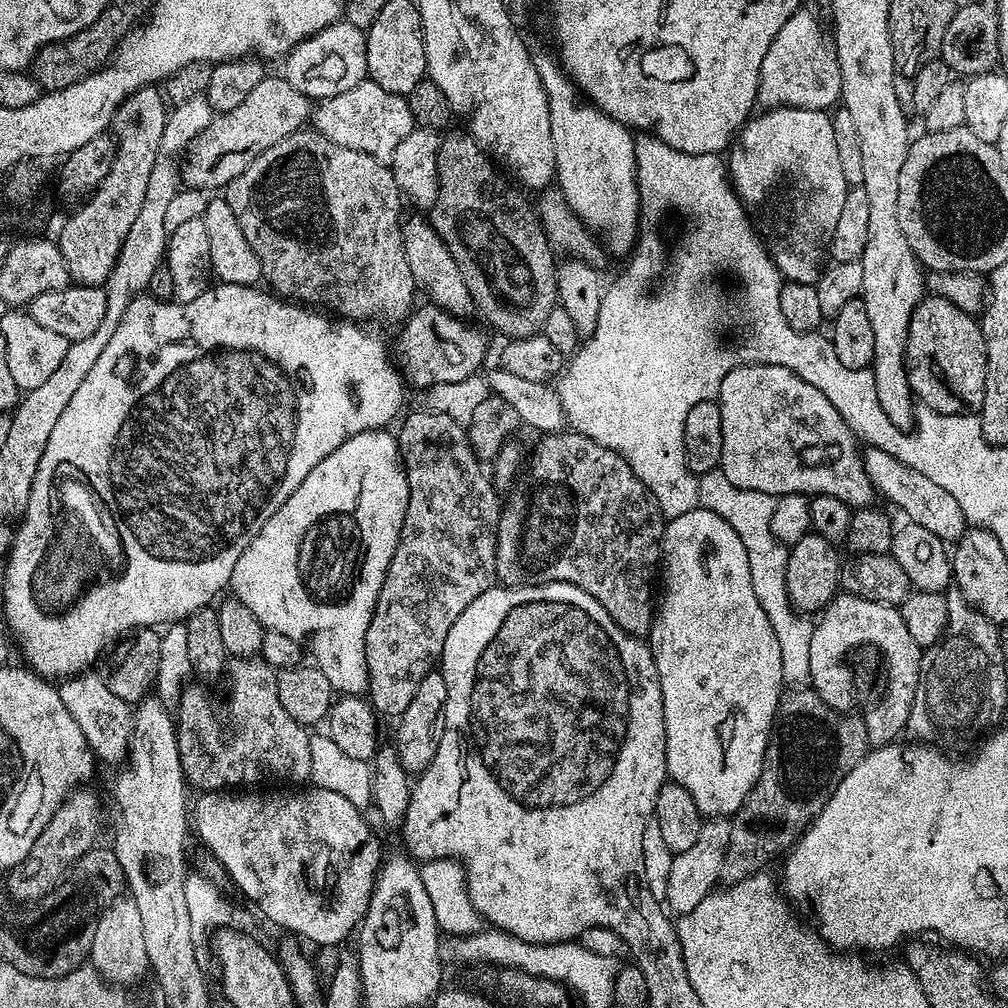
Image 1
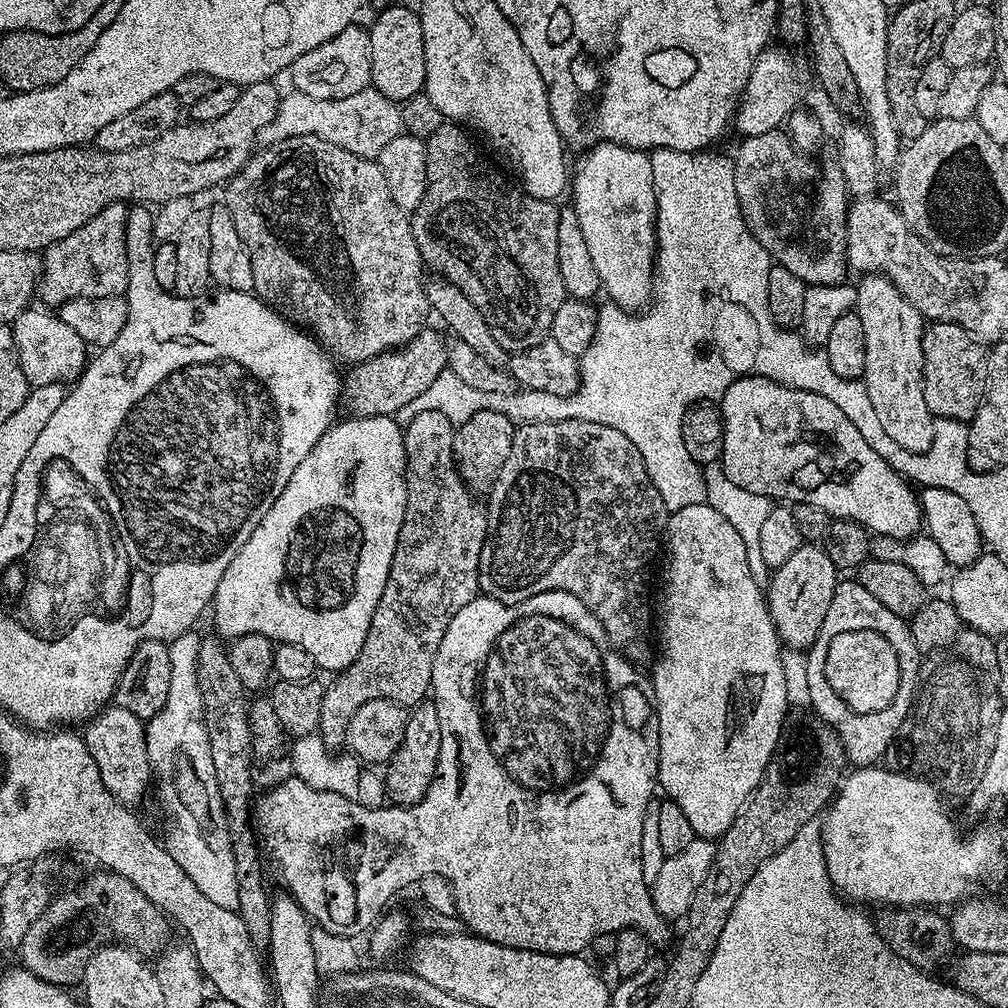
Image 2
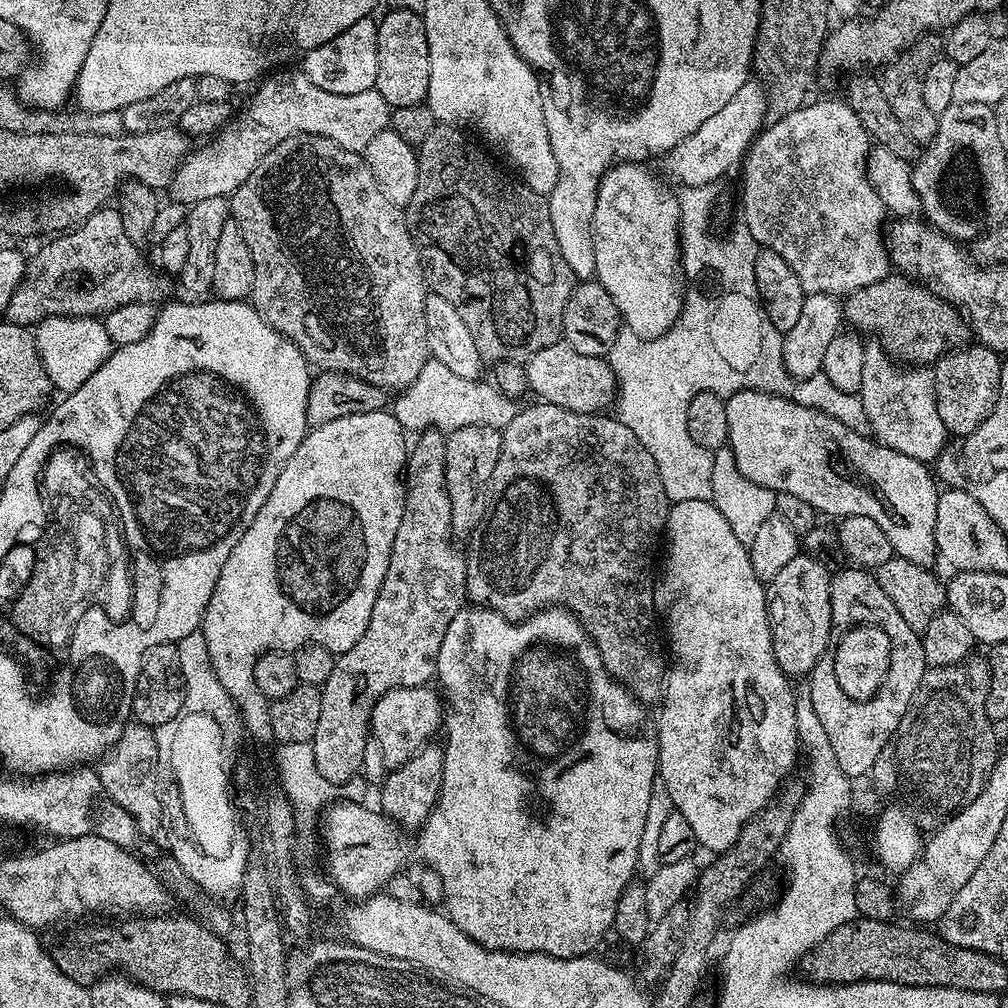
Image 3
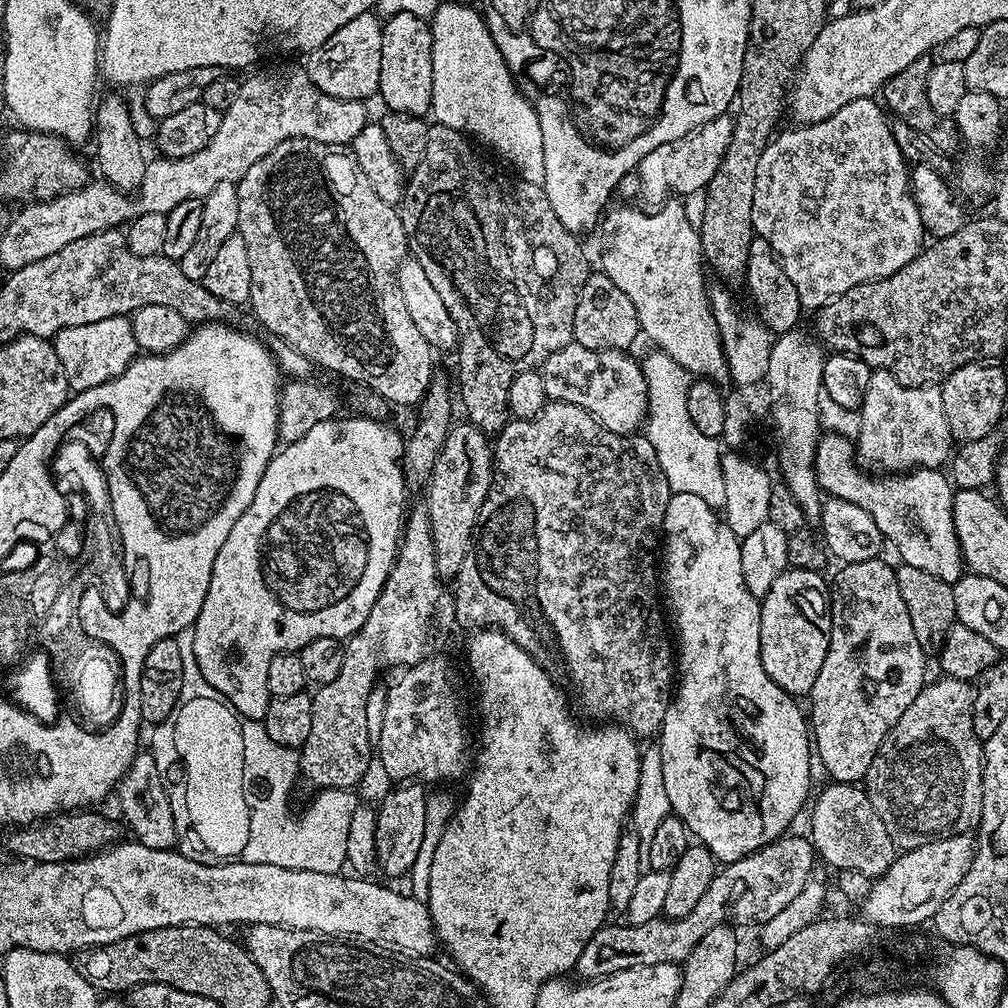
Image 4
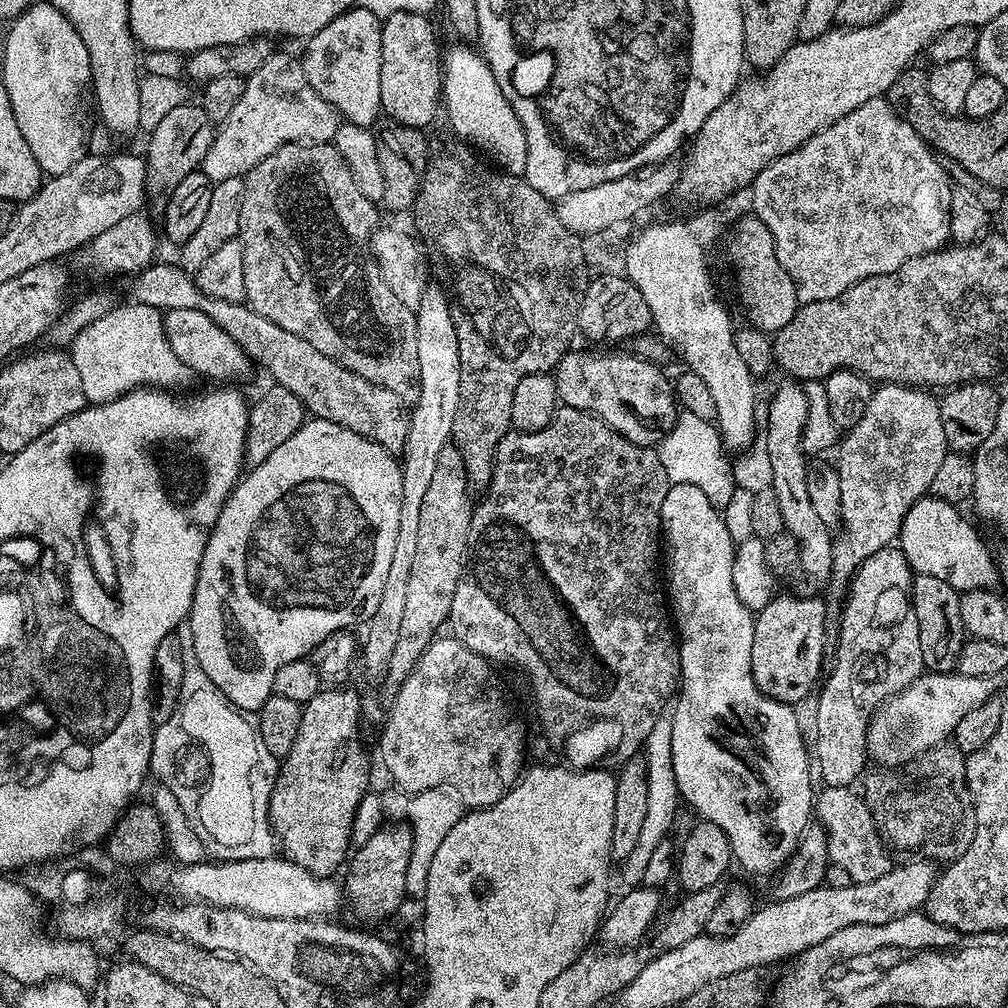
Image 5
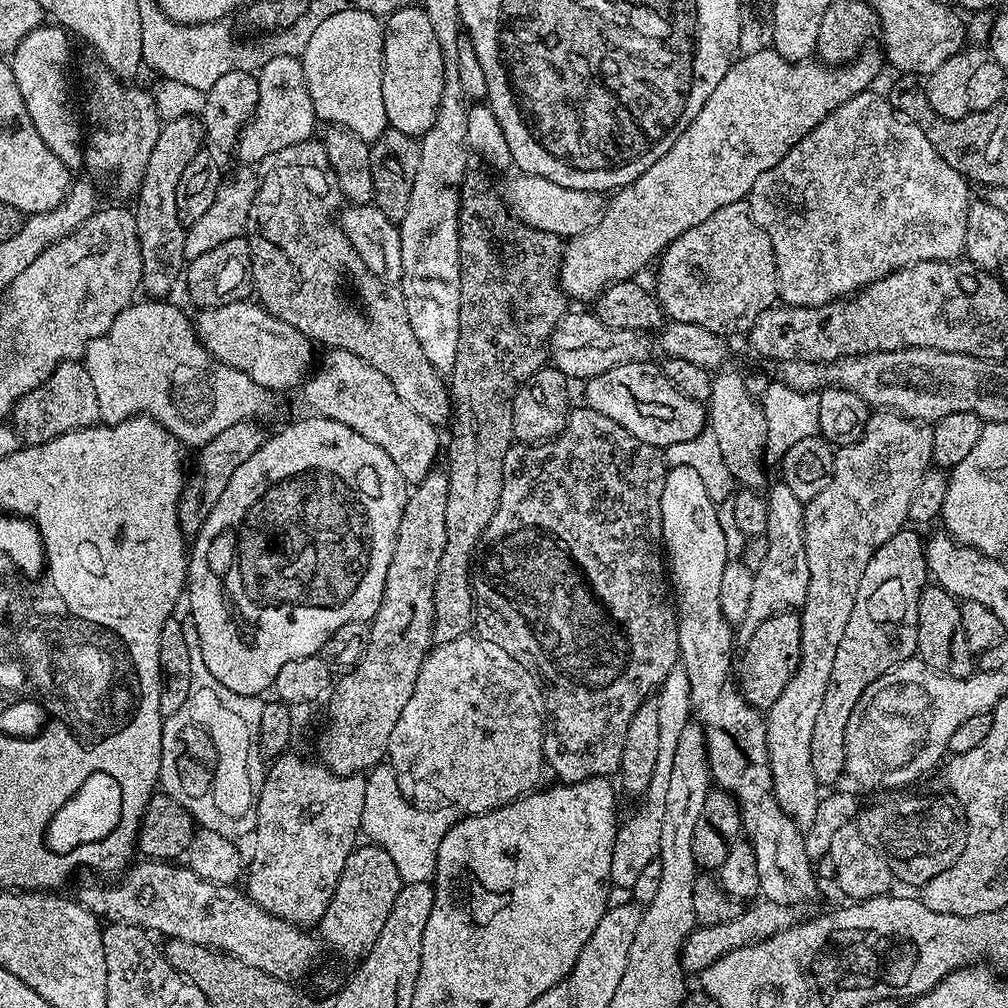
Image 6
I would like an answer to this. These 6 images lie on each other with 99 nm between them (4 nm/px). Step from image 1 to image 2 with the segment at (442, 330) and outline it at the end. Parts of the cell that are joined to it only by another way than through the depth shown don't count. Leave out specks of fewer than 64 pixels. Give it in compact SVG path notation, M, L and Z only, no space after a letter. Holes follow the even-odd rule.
M421 330L410 342L391 352L384 352L362 364L353 364L342 380L339 399L349 408L353 417L395 417L406 402L414 402L448 368L448 344L436 332Z

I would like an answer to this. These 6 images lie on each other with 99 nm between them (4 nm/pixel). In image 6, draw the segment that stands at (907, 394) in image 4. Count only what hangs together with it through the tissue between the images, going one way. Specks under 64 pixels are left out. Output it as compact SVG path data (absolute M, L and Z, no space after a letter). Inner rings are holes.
M876 410L869 415L866 430L858 442L835 449L832 481L826 490L822 490L822 494L818 494L818 498L807 501L804 509L804 541L806 562L810 562L810 590L806 590L806 602L798 612L802 626L800 661L794 678L786 682L786 690L778 694L778 702L774 702L774 706L766 712L772 792L784 813L801 830L808 829L814 822L822 799L822 788L816 783L814 766L810 762L810 738L814 734L814 718L818 718L818 710L822 710L822 698L826 698L826 686L830 686L830 670L834 670L838 642L842 642L842 634L846 634L846 622L850 622L850 614L854 611L858 585L862 583L862 574L866 574L870 558L874 558L876 551L909 523L910 502L914 502L914 494L918 494L922 478L932 467L931 427L918 420L907 420L897 412Z

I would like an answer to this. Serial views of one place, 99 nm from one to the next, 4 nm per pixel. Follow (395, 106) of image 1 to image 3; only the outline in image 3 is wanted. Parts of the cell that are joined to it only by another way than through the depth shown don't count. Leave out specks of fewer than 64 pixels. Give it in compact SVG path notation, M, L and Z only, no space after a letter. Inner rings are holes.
M288 70L269 75L259 85L261 88L253 94L244 113L241 116L239 113L227 125L217 144L208 144L197 152L196 149L189 151L170 185L171 199L175 203L191 206L206 202L206 198L231 197L238 186L254 174L254 166L262 162L264 155L274 150L278 142L291 136L324 136L346 150L363 153L364 148L370 146L371 139L389 127L388 103L375 88L362 90L362 94L330 94L330 90L314 86L303 70L284 71Z

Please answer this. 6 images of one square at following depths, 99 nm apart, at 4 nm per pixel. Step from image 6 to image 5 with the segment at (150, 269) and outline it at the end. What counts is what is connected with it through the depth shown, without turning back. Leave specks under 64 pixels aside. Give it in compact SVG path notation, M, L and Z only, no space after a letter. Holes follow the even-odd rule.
M187 102L174 108L157 124L147 137L146 188L161 198L167 197L173 188L186 178L186 174L197 171L203 165L206 154L212 145L214 121L206 114L199 103Z

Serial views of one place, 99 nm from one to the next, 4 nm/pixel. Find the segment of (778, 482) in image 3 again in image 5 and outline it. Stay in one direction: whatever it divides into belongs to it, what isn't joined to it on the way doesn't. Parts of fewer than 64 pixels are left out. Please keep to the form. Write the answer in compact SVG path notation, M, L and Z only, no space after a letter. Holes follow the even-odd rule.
M927 495L906 514L900 527L898 547L913 573L930 574L942 578L958 593L973 592L979 588L995 589L998 584L998 564L984 545L982 537L976 534L976 528L960 513L957 505Z

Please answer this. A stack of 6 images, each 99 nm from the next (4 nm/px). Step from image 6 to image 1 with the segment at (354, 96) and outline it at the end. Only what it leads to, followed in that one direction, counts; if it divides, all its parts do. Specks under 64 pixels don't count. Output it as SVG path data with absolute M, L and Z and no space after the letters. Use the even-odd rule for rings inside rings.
M347 22L331 24L326 26L326 30L306 38L293 48L283 64L284 79L290 82L290 86L294 86L294 90L302 90L302 94L313 101L319 102L334 94L342 94L358 86L358 82L367 77L365 33Z

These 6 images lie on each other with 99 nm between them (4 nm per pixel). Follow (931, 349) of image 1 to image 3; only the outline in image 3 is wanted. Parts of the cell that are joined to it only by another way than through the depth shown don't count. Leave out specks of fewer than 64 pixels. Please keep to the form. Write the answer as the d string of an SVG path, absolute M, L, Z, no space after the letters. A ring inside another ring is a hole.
M961 346L946 356L940 357L934 365L936 378L936 401L938 414L942 417L945 433L952 432L957 438L969 436L992 413L996 391L1000 385L1001 353L983 346Z

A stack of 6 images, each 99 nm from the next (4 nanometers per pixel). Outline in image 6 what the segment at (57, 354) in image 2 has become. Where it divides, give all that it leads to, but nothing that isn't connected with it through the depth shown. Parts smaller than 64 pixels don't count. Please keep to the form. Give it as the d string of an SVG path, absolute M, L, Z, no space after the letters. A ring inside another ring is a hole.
M148 298L145 304L133 302L114 320L114 326L106 330L88 347L82 363L90 370L94 390L98 394L100 419L111 426L129 420L131 416L145 415L156 420L181 445L199 446L218 438L222 430L234 426L234 422L259 421L276 408L277 393L255 384L245 372L229 364L215 360L200 343L190 316L163 299Z

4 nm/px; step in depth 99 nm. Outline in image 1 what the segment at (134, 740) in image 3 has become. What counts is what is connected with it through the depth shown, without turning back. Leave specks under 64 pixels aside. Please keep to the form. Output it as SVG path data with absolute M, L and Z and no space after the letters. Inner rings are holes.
M94 672L81 673L79 676L65 679L58 688L63 705L69 711L74 722L90 745L93 757L100 763L121 765L128 755L129 742L132 738L131 705L117 698L106 686L101 675Z

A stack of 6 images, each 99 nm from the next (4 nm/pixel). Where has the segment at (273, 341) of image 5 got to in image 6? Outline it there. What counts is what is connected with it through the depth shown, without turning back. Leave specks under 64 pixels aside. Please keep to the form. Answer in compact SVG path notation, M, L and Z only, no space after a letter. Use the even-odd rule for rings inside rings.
M333 348L327 354L320 369L313 371L302 384L304 400L312 407L309 409L317 416L350 426L354 434L362 434L366 442L374 442L378 450L386 450L390 462L398 466L398 474L402 474L409 486L422 482L428 472L433 471L436 455L442 452L442 436L440 440L437 425L426 422L422 414L414 414L414 410L398 398L398 390L390 386L390 378L386 378L382 370L374 370L374 366L358 358L358 354L350 354L344 348Z

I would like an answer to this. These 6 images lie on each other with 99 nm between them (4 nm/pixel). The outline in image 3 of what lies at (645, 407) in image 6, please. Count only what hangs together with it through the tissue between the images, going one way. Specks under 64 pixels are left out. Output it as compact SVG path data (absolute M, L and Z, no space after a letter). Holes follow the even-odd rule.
M565 342L551 344L546 350L538 350L538 354L527 357L524 369L531 395L536 395L533 397L566 410L600 414L613 407L618 395L618 381L607 359L578 354Z

